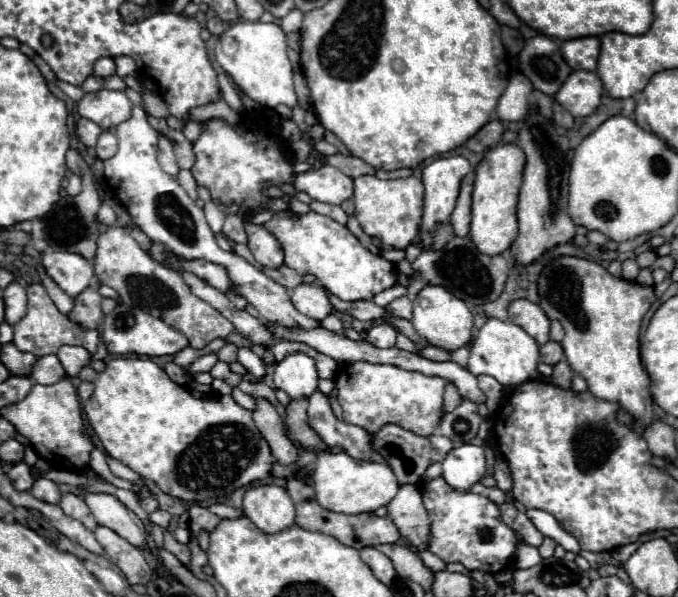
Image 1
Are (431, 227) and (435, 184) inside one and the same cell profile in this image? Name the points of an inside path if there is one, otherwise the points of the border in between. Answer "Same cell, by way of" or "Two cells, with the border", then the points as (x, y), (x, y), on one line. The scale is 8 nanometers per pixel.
Same cell, by way of (431, 205)

